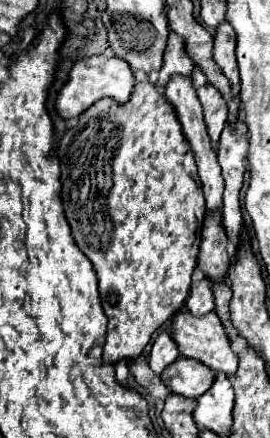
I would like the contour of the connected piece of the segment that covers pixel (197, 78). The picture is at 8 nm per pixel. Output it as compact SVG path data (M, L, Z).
M193 70L191 78L193 78L193 86L199 94L201 106L203 106L203 116L205 116L205 124L209 130L211 146L217 152L219 150L219 134L223 132L225 122L227 122L227 104L223 102L223 96L207 82L207 78L203 78L201 70Z

